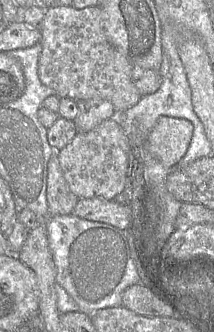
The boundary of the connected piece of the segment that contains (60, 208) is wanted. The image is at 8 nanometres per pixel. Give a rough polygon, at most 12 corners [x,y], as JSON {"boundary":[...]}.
{"boundary":[[56,151],[48,162],[51,216],[72,214],[79,200],[65,180]]}

